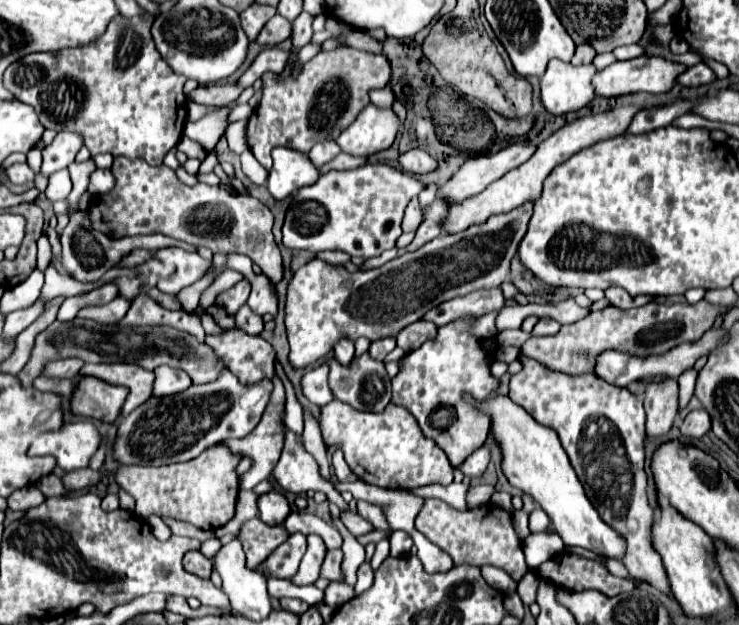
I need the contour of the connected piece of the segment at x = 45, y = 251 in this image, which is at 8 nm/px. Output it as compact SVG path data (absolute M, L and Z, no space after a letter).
M43 235L39 239L39 253L37 253L37 269L39 271L45 271L49 267L49 261L51 261L51 245L49 245L49 239L47 235Z

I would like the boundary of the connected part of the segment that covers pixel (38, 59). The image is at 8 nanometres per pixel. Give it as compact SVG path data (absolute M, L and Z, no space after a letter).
M123 15L115 17L107 31L99 37L99 41L87 47L63 49L59 53L31 53L23 59L9 65L5 71L3 83L5 87L19 99L35 107L41 123L47 129L69 129L83 133L85 145L91 155L111 153L125 157L141 157L149 165L161 165L163 157L177 147L183 127L187 121L187 99L183 95L185 77L177 75L167 61L159 55L153 37L151 37L151 21L153 15L127 19Z

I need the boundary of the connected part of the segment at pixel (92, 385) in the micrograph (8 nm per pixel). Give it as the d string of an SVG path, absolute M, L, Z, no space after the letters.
M81 377L71 395L71 413L113 423L127 397L125 387L109 385L95 377Z

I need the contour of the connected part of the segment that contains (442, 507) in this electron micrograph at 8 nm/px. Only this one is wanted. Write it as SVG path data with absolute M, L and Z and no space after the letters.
M425 499L415 527L437 547L441 547L451 559L453 565L493 565L505 569L515 581L519 581L527 573L527 563L523 555L523 541L513 527L513 515L503 507L493 503L485 503L475 509L459 511L441 499Z

